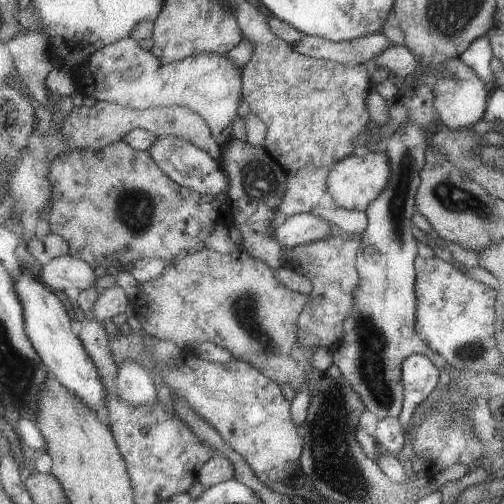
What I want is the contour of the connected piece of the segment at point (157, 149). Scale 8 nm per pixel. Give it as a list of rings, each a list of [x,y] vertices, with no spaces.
[[[174,136],[159,137],[159,140],[153,144],[150,154],[159,168],[181,186],[211,196],[228,193],[231,188],[230,176],[222,167],[221,160],[213,158],[209,152],[195,146],[194,142],[187,142],[183,138]]]

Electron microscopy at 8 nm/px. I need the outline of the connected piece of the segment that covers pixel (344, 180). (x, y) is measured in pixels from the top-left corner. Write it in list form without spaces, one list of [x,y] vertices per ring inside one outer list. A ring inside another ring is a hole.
[[[386,150],[368,153],[363,151],[355,155],[349,155],[331,168],[331,174],[327,178],[329,188],[327,188],[326,202],[347,210],[367,211],[370,205],[386,190],[391,174],[393,174],[393,168],[391,168],[391,159]]]

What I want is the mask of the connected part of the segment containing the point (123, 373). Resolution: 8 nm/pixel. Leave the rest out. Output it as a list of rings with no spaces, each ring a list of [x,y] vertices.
[[[127,360],[121,364],[117,377],[117,387],[119,396],[131,402],[133,406],[151,406],[156,408],[157,388],[153,381],[153,376],[145,368],[145,364],[137,360]]]

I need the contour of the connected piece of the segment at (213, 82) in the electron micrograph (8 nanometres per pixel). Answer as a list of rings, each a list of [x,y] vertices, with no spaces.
[[[127,37],[93,53],[87,62],[78,67],[78,72],[78,91],[96,101],[143,110],[170,106],[189,108],[207,120],[213,138],[221,146],[233,138],[232,124],[238,117],[239,101],[244,100],[244,68],[237,66],[228,55],[201,53],[165,64],[153,50],[143,50],[138,40]]]

